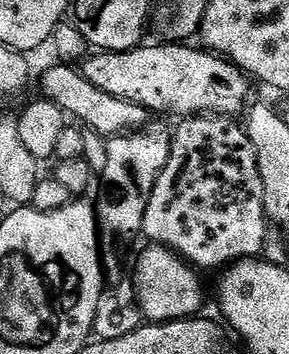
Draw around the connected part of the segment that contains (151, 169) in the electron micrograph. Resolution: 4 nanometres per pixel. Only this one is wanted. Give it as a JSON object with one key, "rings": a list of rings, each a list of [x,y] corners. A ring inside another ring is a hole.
{"rings":[[[152,122],[137,131],[111,137],[107,143],[107,165],[102,175],[104,193],[100,196],[100,204],[95,205],[99,227],[116,236],[139,233],[144,226],[150,194],[154,194],[154,182],[158,182],[170,158],[172,132]]]}

